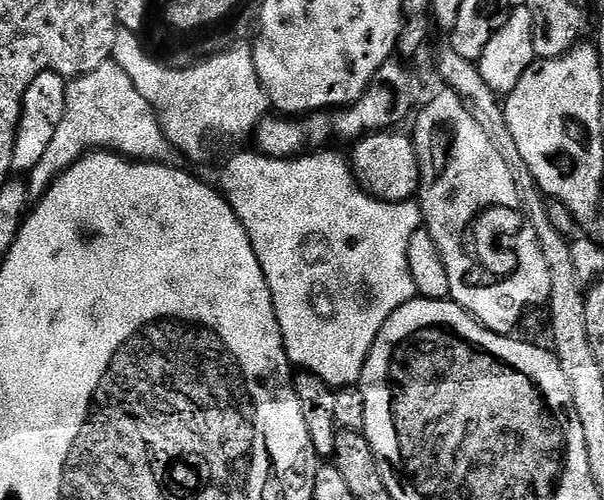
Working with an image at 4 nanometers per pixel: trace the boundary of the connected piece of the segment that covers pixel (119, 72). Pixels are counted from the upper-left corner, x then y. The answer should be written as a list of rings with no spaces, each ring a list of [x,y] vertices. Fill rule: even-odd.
[[[113,58],[89,74],[78,76],[68,83],[65,115],[44,157],[37,162],[37,166],[33,166],[29,174],[30,191],[35,194],[47,192],[58,176],[88,152],[96,150],[118,152],[128,159],[150,164],[177,166],[183,160],[183,154],[169,142],[163,132],[159,117],[149,102],[145,101],[129,74]]]

